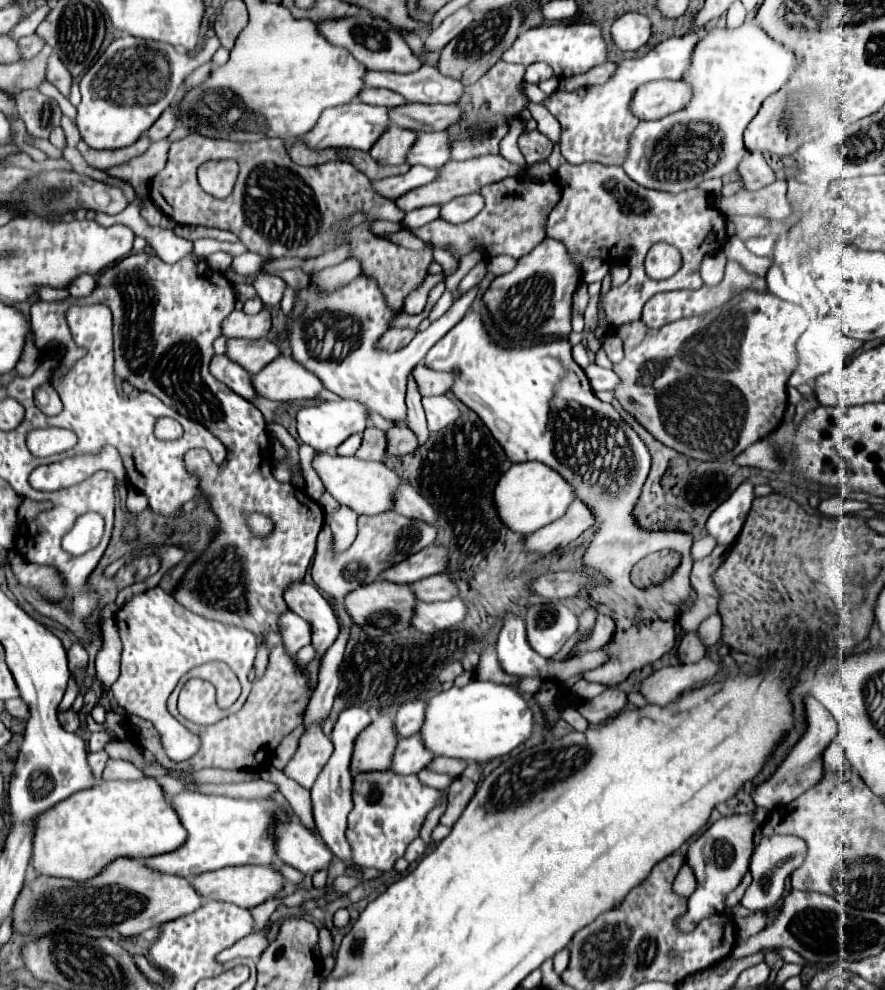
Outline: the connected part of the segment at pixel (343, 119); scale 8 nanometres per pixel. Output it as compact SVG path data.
M352 101L350 105L326 109L326 113L322 113L316 129L306 133L306 137L302 137L302 139L310 147L352 147L352 149L370 151L372 145L386 133L386 129L390 125L392 125L392 119L390 119L390 111L386 107Z

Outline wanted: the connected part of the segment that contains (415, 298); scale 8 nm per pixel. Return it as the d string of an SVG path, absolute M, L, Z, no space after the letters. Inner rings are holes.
M442 273L435 275L427 274L426 279L424 279L414 291L410 291L410 295L406 297L406 301L404 301L404 311L410 313L410 315L414 315L414 313L422 313L430 289L432 289L438 281L442 281L442 279L444 279Z

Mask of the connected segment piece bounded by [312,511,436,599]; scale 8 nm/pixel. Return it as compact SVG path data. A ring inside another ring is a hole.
M396 511L380 513L374 517L360 515L356 541L338 557L330 557L332 531L328 525L324 525L320 535L318 535L316 557L312 563L312 581L316 583L318 589L322 589L324 595L330 595L334 599L342 599L350 591L376 581L380 573L390 569L392 565L408 559L410 555L422 551L424 547L434 543L434 539L436 539L436 527L426 525L422 521L410 521L408 517L398 515Z

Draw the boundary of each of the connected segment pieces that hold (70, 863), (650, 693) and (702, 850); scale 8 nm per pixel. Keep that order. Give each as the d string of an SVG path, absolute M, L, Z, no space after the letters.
M138 779L138 781L100 781L98 785L74 793L74 797L56 805L38 821L38 829L34 835L34 869L38 875L52 875L52 877L66 877L74 881L88 881L100 875L114 859L118 857L154 857L162 853L170 853L180 849L188 839L186 829L170 803L170 797L162 789L162 785L152 779Z
M708 657L692 665L678 663L678 665L662 667L642 683L640 691L652 705L666 707L678 701L686 691L698 687L698 683L710 681L720 669L722 665Z
M750 815L720 817L694 843L690 843L690 849L686 853L686 863L690 865L698 885L696 891L688 897L688 911L680 919L680 929L694 929L698 921L708 919L716 913L724 913L726 895L740 885L742 877L748 871L754 829L756 825Z

